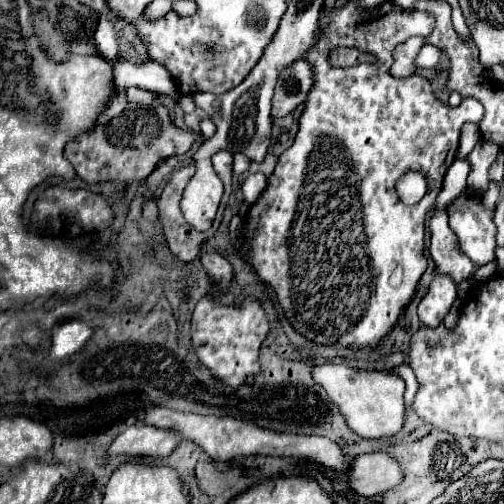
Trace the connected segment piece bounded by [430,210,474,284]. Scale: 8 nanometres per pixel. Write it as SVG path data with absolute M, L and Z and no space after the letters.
M434 210L434 216L430 220L430 232L430 256L436 262L438 272L450 274L456 284L464 278L470 278L474 274L474 264L460 252L456 234L448 226L446 210Z

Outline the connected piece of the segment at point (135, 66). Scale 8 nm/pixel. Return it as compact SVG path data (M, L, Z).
M118 60L114 64L114 82L116 82L116 90L126 90L130 86L138 86L138 88L150 90L154 94L168 94L174 100L178 100L176 84L170 78L170 72L160 62Z

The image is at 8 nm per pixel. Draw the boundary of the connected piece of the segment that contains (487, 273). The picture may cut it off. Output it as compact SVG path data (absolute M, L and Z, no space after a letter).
M488 262L488 264L484 264L484 266L478 266L478 268L476 268L476 274L474 274L474 280L476 280L476 282L484 282L484 280L490 278L494 272L496 272L496 262Z

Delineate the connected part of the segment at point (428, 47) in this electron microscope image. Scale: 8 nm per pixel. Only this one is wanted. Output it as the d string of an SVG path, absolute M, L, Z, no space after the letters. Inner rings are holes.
M426 44L416 57L416 66L418 68L434 69L439 63L441 54L442 51L440 49L431 44Z

